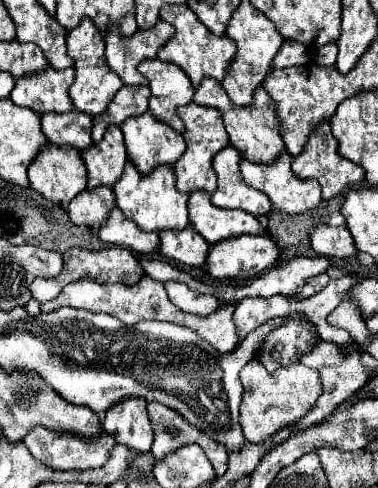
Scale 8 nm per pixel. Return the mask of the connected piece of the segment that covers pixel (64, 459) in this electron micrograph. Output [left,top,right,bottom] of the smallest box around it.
[22,427,116,471]

